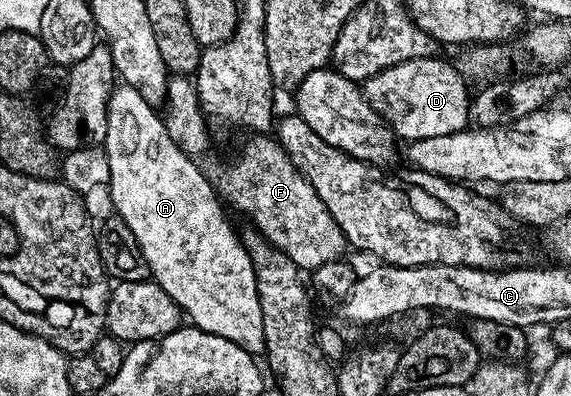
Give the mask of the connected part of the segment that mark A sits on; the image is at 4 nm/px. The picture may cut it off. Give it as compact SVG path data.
M126 85L114 86L109 94L107 133L103 144L110 162L111 201L116 218L122 219L131 229L139 249L149 266L152 282L158 283L191 318L192 326L209 334L217 334L252 353L265 346L263 309L257 292L255 269L245 248L242 236L233 232L225 216L222 200L214 184L189 160L190 156L171 141L165 120L158 108L140 96L137 89Z

